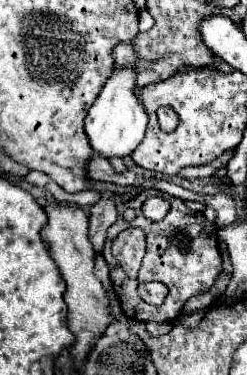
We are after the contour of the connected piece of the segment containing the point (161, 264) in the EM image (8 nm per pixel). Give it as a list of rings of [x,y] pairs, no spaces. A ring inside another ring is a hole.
[[[147,189],[143,193],[139,193],[135,199],[131,199],[127,203],[127,207],[133,207],[137,217],[133,221],[125,221],[123,219],[123,213],[119,213],[117,221],[111,225],[111,229],[107,229],[107,241],[105,241],[105,247],[103,247],[103,255],[105,255],[105,261],[111,269],[111,281],[113,281],[113,289],[123,305],[123,311],[127,313],[129,319],[137,319],[137,321],[173,321],[179,317],[179,313],[183,311],[183,305],[187,303],[189,297],[193,297],[195,293],[201,293],[201,291],[209,291],[209,287],[215,283],[215,277],[219,275],[221,271],[221,255],[219,255],[219,243],[217,243],[217,229],[213,223],[209,223],[205,219],[203,213],[195,213],[191,211],[181,199],[169,195],[169,193],[163,193],[163,191],[155,191],[155,189]],[[151,195],[161,195],[165,197],[167,201],[171,201],[171,215],[165,217],[165,221],[161,223],[151,223],[143,217],[141,213],[141,205],[147,197]],[[127,227],[141,227],[145,233],[147,233],[147,253],[143,257],[143,267],[139,269],[139,275],[137,279],[129,279],[127,273],[121,269],[119,261],[111,255],[111,241],[115,239],[115,235]],[[175,235],[183,235],[187,241],[189,241],[189,249],[185,251],[181,245],[177,245],[173,241]],[[143,281],[161,281],[169,287],[169,295],[165,297],[163,305],[161,307],[155,307],[155,305],[149,305],[145,303],[143,299],[139,299],[139,293],[137,293],[137,283],[143,283]]]

